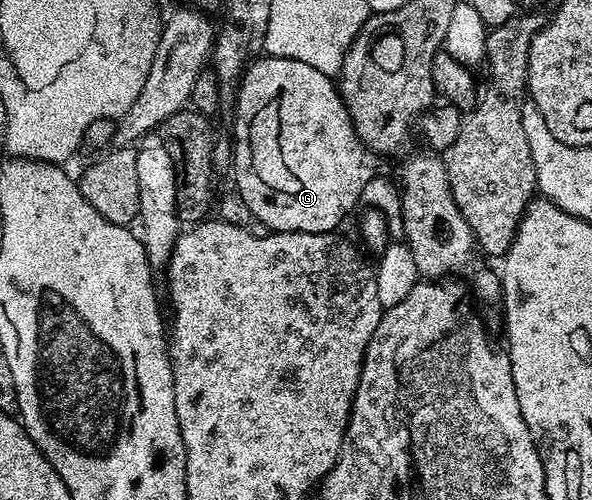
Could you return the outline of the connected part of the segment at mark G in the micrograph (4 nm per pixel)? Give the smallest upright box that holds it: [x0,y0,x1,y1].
[231,55,379,235]

